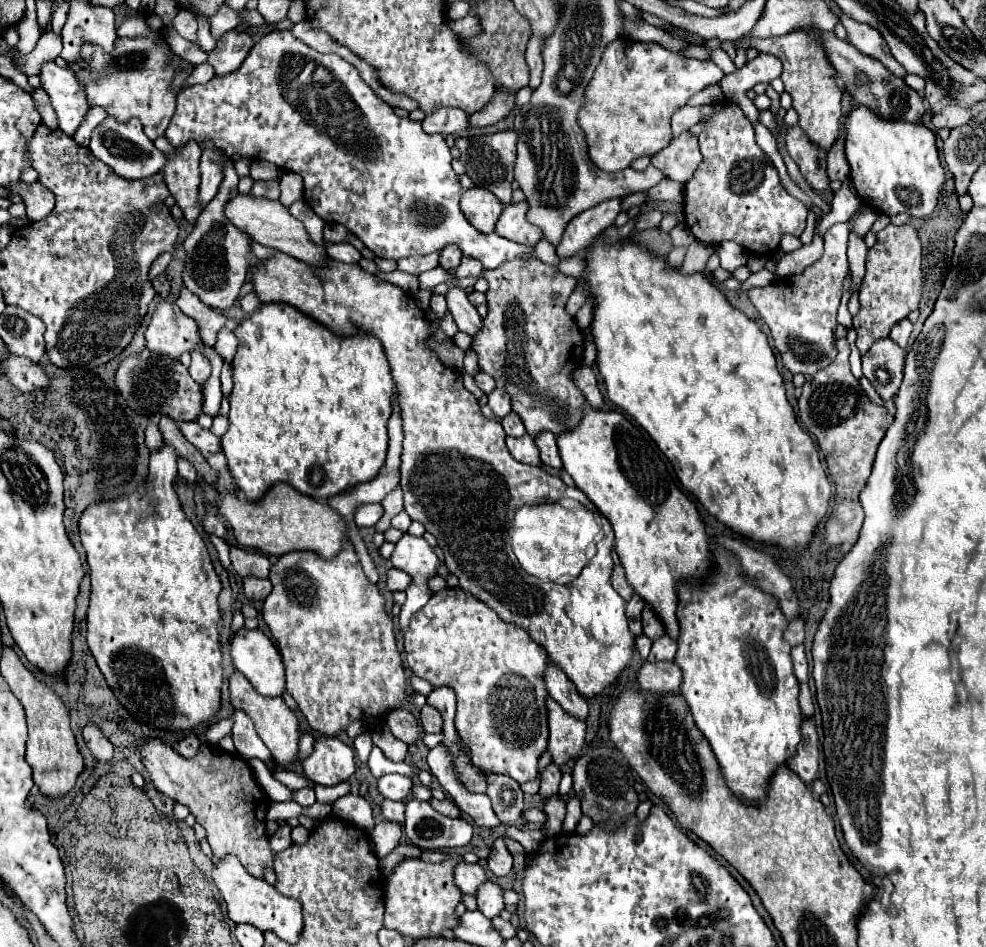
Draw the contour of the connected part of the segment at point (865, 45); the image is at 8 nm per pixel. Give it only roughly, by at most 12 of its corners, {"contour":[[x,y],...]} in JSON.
{"contour":[[847,15],[847,43],[879,59],[893,75],[907,75],[881,33]]}

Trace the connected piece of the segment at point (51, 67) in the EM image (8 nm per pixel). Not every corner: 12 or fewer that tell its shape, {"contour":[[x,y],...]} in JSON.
{"contour":[[41,65],[59,129],[73,135],[89,109],[83,87],[67,67]]}

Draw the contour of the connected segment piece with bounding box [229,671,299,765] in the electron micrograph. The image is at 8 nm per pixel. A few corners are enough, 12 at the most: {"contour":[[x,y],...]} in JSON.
{"contour":[[235,671],[231,705],[249,715],[281,765],[297,759],[299,721],[281,697],[263,697]]}

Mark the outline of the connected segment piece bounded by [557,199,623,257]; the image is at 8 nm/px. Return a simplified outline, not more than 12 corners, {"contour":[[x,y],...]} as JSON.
{"contour":[[623,199],[603,201],[571,219],[557,245],[569,257],[615,223]]}

